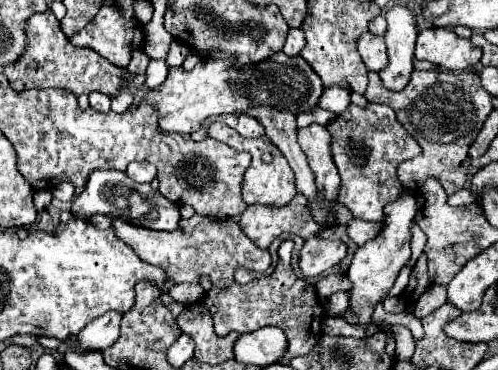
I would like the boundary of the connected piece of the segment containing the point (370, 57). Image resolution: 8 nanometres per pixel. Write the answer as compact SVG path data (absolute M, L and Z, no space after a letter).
M370 32L362 34L358 40L358 52L360 52L368 70L380 72L388 66L386 44L384 44L384 38L380 38L380 36L374 36Z

